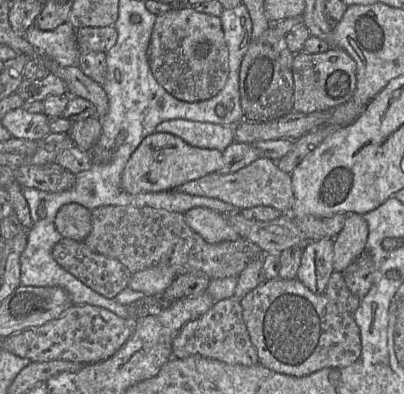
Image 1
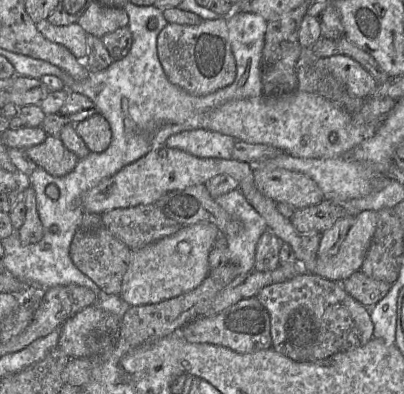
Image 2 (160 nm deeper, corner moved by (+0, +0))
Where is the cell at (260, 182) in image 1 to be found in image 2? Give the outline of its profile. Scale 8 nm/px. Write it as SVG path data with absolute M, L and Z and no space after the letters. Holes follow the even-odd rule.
M255 165L253 177L257 189L276 203L285 203L296 210L324 200L318 185L305 174L283 168Z

